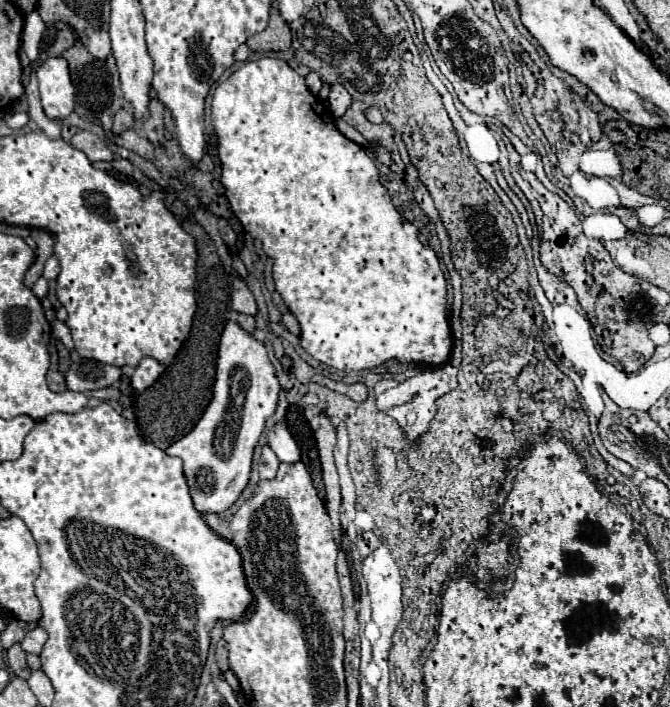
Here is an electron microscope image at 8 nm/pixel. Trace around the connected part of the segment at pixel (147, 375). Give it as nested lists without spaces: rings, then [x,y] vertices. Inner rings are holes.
[[[143,358],[135,368],[135,374],[131,376],[131,386],[135,388],[135,392],[145,392],[161,376],[161,372],[163,366],[157,360]]]

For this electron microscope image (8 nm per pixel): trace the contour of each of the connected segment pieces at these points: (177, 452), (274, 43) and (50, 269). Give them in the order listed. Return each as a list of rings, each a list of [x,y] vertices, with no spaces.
[[[235,320],[225,324],[217,354],[217,378],[211,404],[195,428],[165,450],[169,456],[183,460],[193,504],[203,514],[225,512],[241,496],[249,482],[253,450],[265,420],[275,412],[279,396],[279,380],[265,346]]]
[[[273,6],[271,10],[271,20],[269,26],[259,32],[253,34],[247,40],[247,46],[253,52],[269,52],[269,50],[287,50],[291,46],[291,30],[287,26],[287,22],[281,18],[277,6]]]
[[[51,256],[47,262],[45,262],[45,270],[43,270],[43,278],[45,280],[55,280],[59,276],[59,260],[57,256]]]

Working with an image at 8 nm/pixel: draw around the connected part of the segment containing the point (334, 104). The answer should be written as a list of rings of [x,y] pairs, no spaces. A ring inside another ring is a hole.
[[[331,84],[331,94],[329,94],[329,104],[331,104],[331,110],[333,110],[333,116],[341,118],[347,108],[351,106],[353,98],[351,94],[341,86],[341,84]]]

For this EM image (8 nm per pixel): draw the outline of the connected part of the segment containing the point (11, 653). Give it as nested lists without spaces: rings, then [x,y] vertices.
[[[13,644],[7,650],[7,658],[9,658],[9,666],[13,668],[13,672],[21,678],[29,678],[31,676],[31,668],[27,668],[27,660],[25,660],[25,652],[21,648],[21,644]]]

